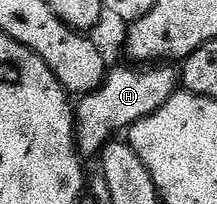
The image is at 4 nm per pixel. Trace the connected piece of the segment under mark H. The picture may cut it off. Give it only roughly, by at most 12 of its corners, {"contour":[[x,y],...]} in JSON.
{"contour":[[173,64],[111,68],[74,105],[83,158],[179,92]]}

